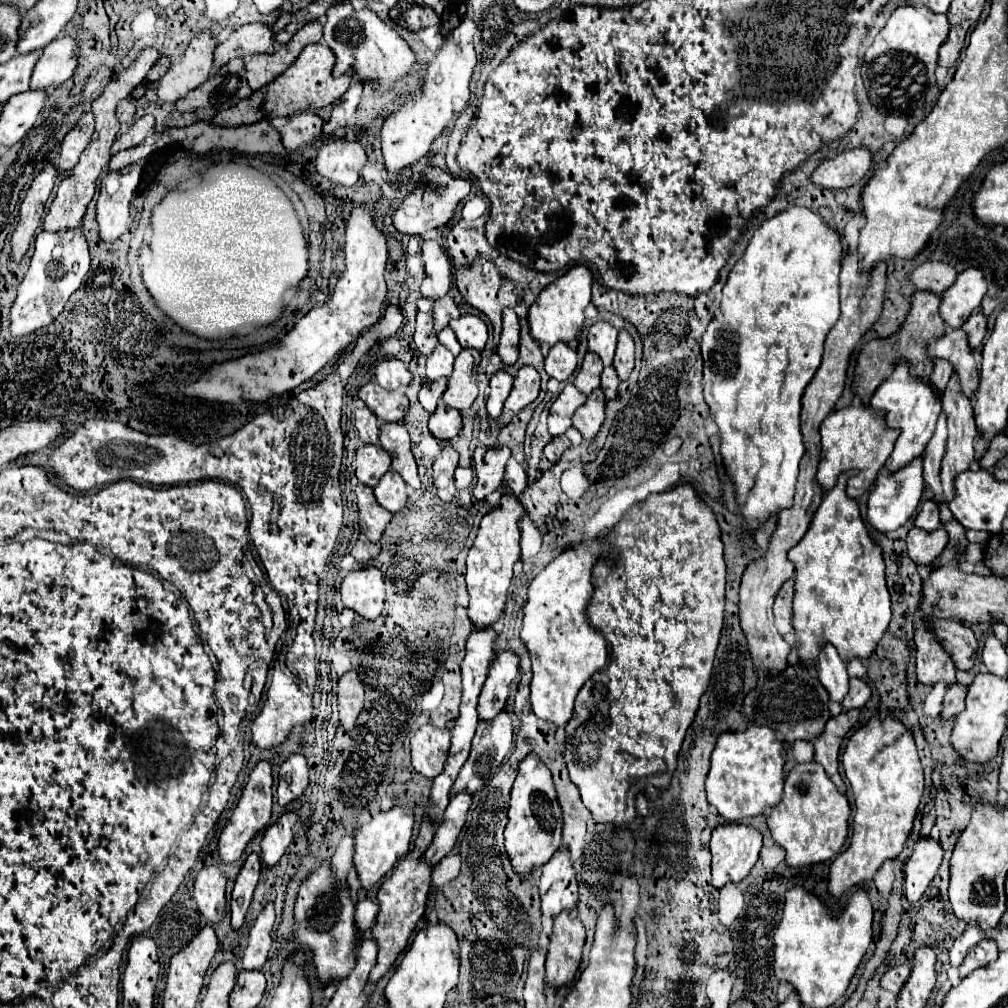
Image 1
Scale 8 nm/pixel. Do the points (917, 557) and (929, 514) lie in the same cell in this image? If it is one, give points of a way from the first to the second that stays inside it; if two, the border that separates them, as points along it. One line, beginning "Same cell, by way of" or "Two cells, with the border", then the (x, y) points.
Two cells, with the border (914, 526), (919, 527), (920, 529), (925, 529), (926, 531), (935, 531), (936, 529), (942, 527)

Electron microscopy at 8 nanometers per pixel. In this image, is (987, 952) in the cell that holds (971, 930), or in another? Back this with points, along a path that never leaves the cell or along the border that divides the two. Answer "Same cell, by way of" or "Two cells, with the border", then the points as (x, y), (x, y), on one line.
Two cells, with the border (958, 968), (971, 948), (989, 938)

